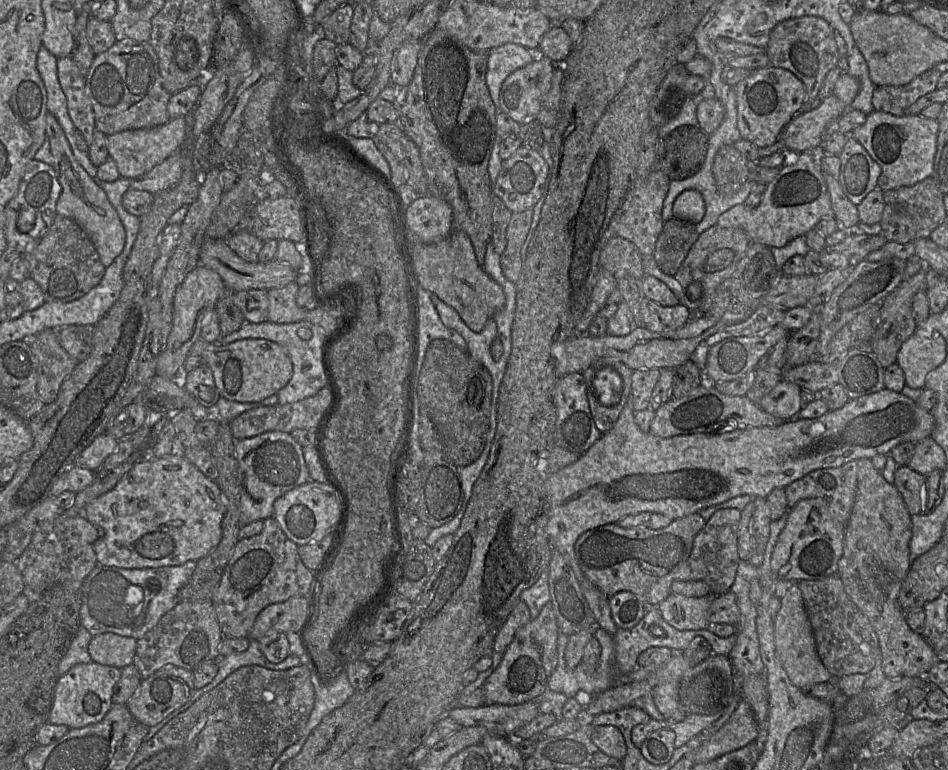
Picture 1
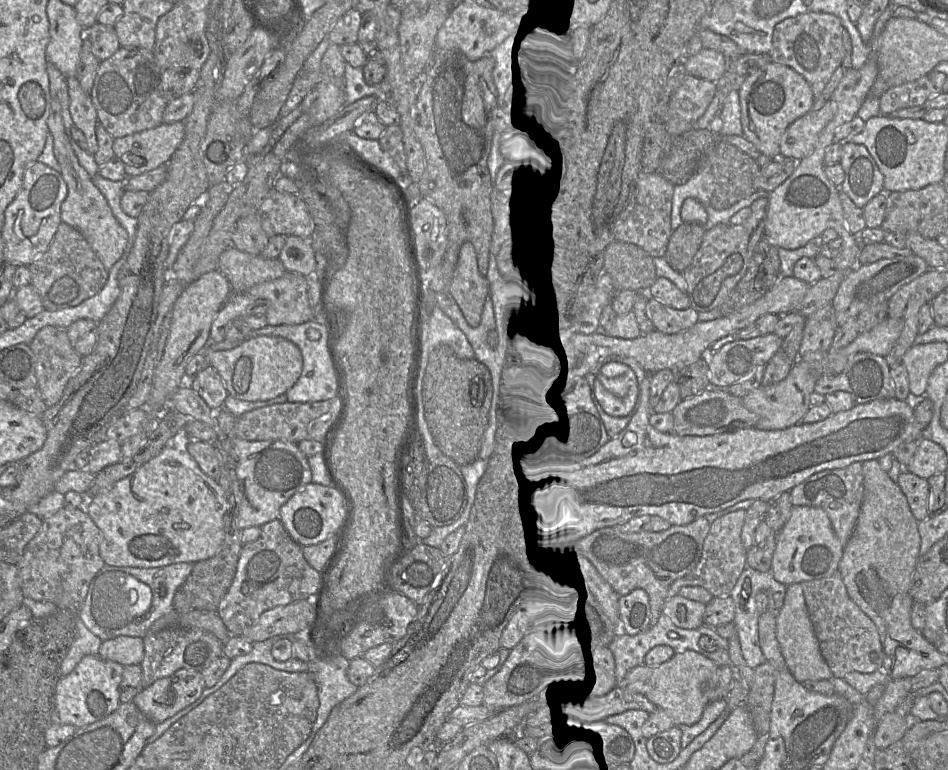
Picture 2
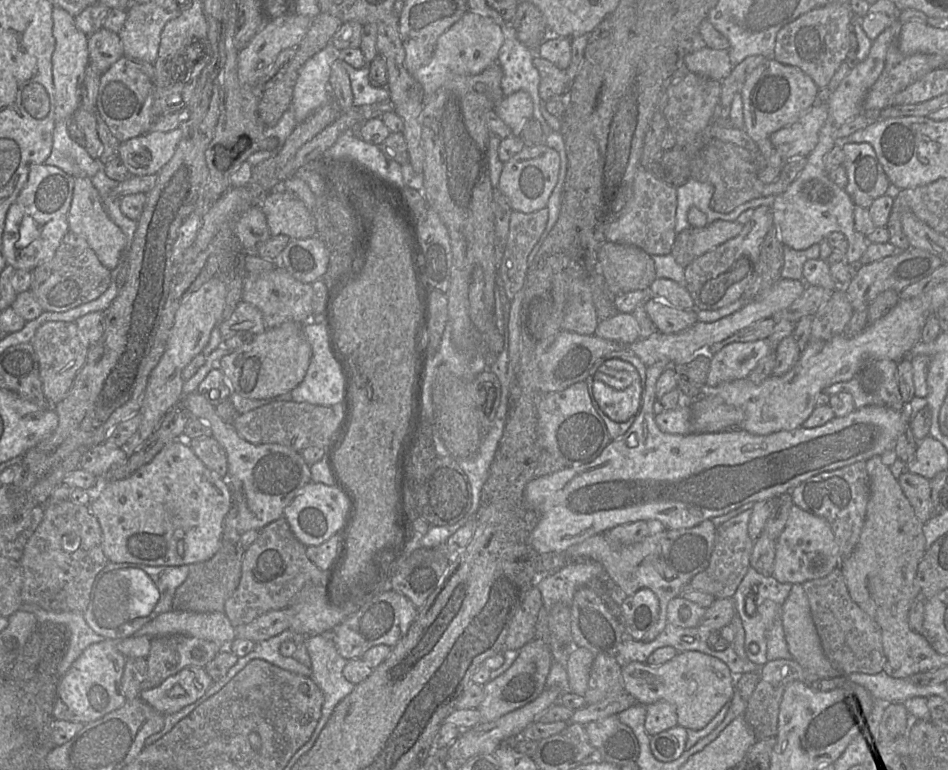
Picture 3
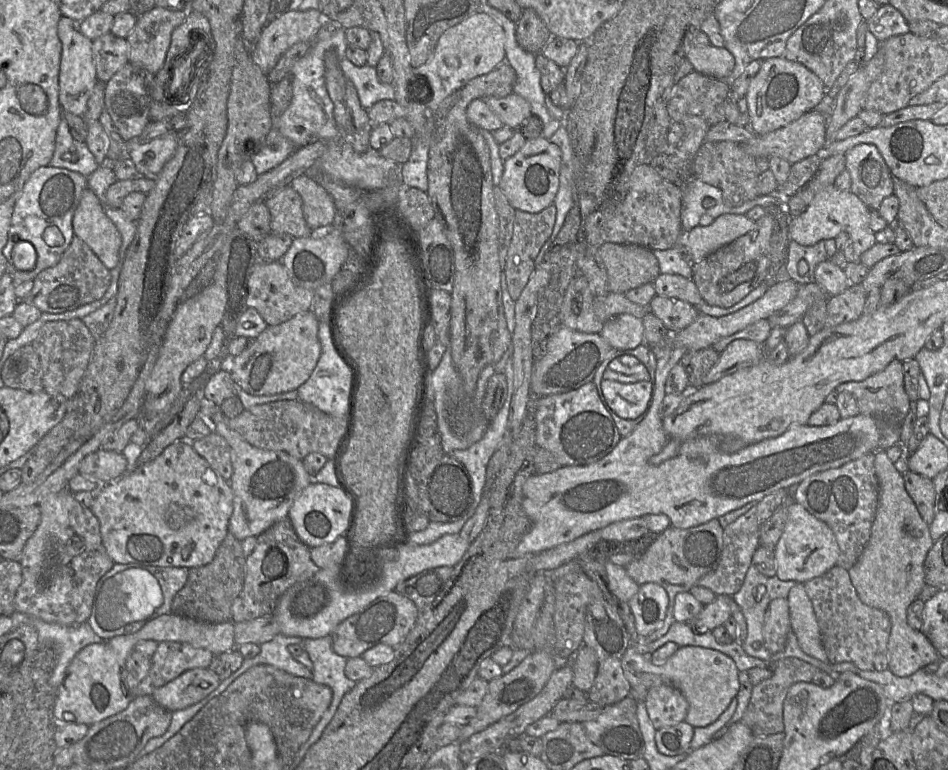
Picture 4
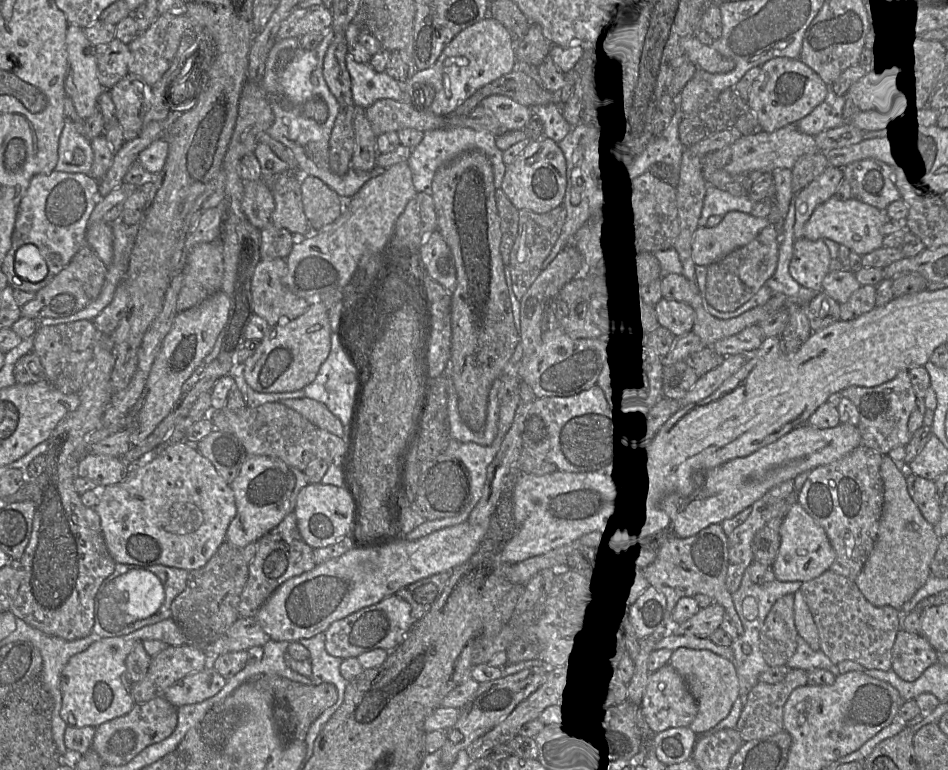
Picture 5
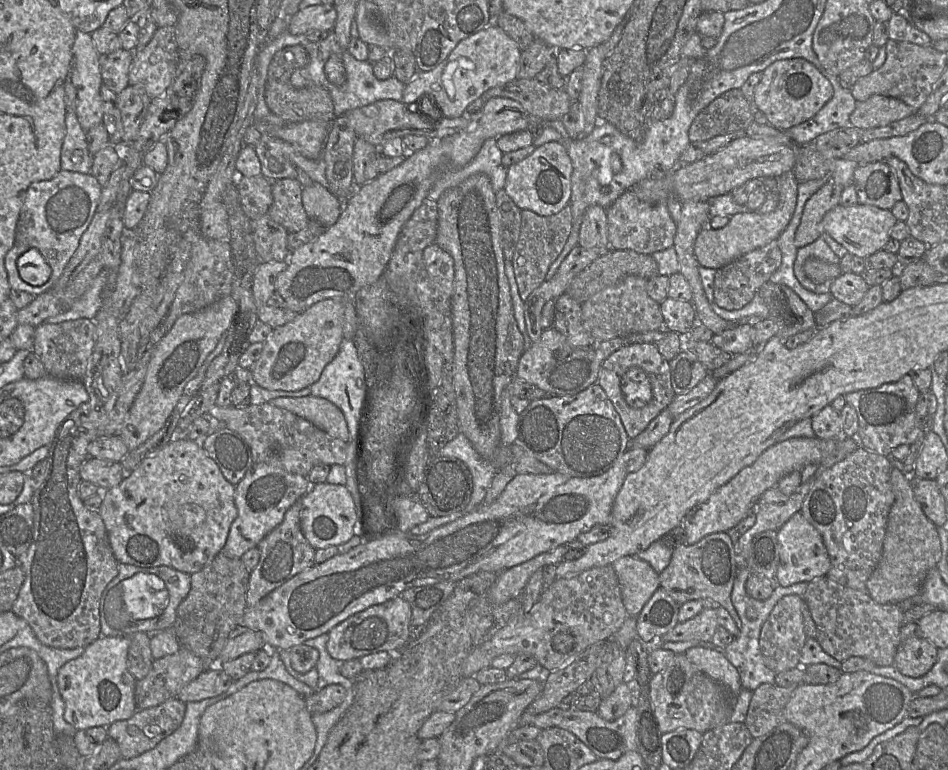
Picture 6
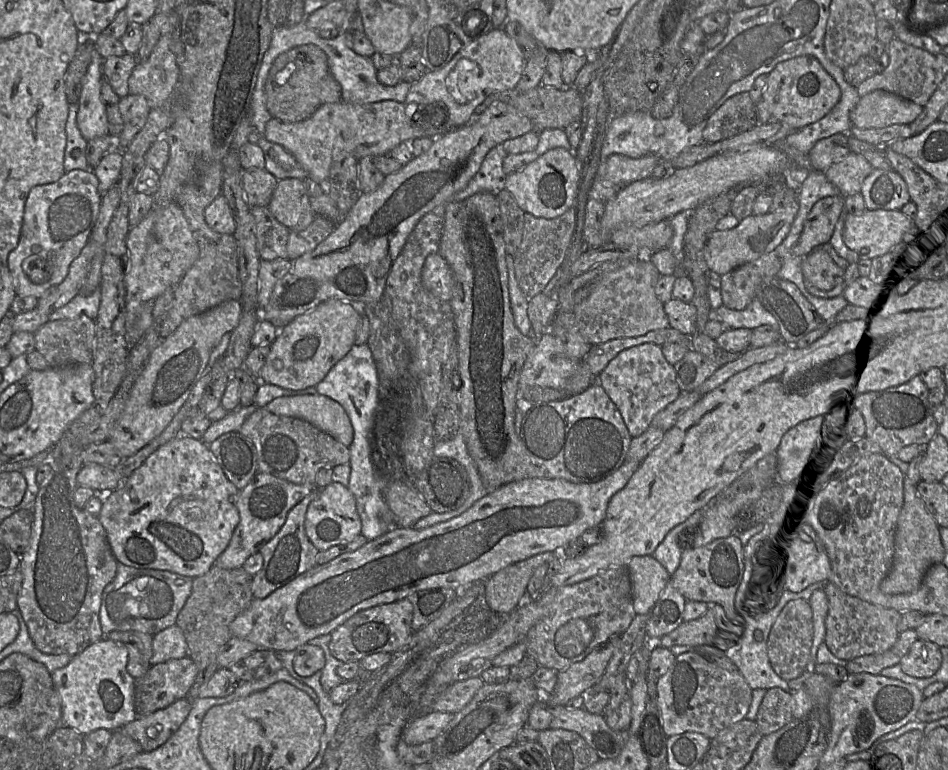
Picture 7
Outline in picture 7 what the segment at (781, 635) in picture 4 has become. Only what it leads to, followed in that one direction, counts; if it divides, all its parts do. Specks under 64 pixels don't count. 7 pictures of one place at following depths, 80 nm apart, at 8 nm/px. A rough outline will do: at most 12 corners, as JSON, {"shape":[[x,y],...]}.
{"shape":[[789,600],[770,627],[767,655],[790,681],[809,667],[809,601]]}

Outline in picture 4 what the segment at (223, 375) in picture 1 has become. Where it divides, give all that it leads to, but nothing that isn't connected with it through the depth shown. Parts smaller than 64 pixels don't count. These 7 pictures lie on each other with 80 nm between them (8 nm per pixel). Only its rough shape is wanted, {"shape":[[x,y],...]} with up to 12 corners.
{"shape":[[310,310],[227,362],[254,396],[296,391],[320,358]]}

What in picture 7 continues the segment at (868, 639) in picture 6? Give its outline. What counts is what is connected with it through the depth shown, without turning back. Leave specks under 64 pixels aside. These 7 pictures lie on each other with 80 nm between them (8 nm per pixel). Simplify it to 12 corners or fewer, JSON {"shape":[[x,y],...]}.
{"shape":[[830,582],[823,643],[849,661],[885,652],[900,612]]}

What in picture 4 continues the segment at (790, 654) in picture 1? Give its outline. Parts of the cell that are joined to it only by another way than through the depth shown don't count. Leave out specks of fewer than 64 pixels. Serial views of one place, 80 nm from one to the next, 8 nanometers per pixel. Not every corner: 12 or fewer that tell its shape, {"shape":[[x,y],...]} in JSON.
{"shape":[[804,585],[787,597],[791,631],[808,655],[828,662]]}

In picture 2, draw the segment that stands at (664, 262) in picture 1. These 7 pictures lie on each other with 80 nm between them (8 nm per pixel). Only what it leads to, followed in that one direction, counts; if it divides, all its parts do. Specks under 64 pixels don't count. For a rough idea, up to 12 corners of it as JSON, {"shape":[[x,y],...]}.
{"shape":[[702,225],[672,231],[664,258],[683,272],[702,244]]}

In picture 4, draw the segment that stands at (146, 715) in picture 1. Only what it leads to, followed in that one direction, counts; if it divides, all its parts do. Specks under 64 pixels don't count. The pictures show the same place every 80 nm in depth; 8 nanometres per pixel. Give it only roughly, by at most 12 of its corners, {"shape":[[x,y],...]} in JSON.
{"shape":[[209,667],[193,668],[151,697],[170,712],[204,699],[220,684]]}

